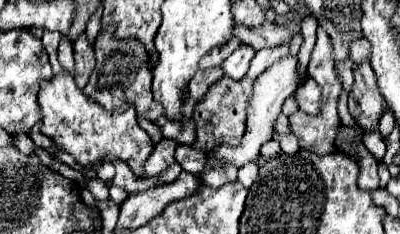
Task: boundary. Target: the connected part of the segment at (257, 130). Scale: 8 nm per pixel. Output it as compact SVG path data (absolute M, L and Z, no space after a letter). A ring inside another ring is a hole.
M294 56L282 58L278 62L274 62L266 72L262 72L256 82L254 82L254 94L250 98L250 106L248 106L248 118L246 118L246 132L244 138L240 142L240 146L230 146L230 144L222 144L216 146L208 158L208 166L216 166L216 164L234 164L234 166L244 166L246 162L256 162L260 158L260 148L264 142L272 140L274 136L274 122L280 116L282 104L284 100L296 92L298 86L298 60Z

